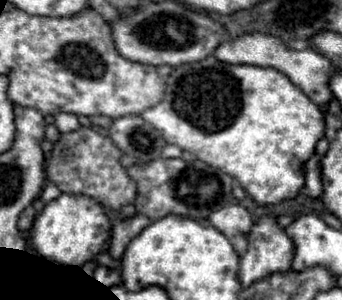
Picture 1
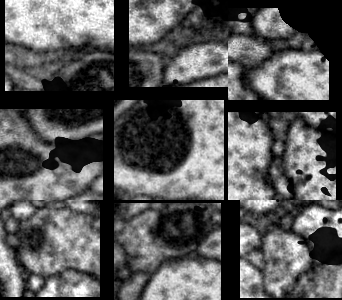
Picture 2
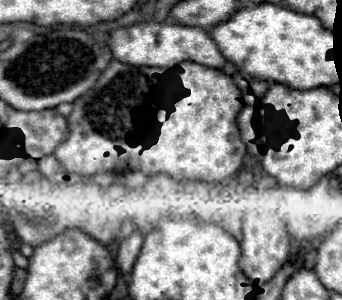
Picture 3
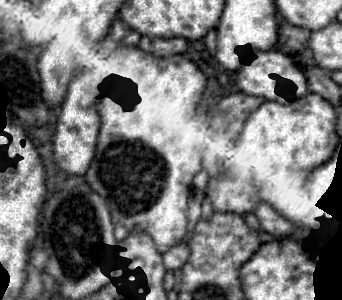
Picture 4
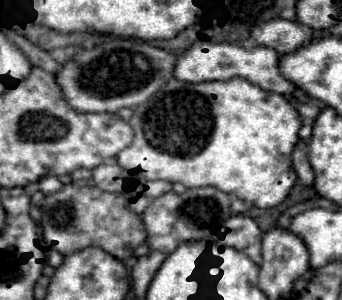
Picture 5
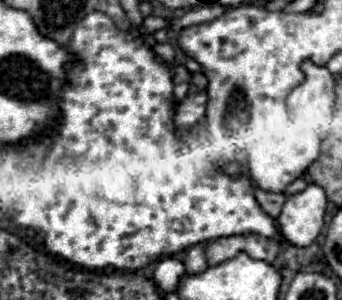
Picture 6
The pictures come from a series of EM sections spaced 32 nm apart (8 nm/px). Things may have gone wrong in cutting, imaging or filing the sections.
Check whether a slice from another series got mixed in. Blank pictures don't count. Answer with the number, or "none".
6

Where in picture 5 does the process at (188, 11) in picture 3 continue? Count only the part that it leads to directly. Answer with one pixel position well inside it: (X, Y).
(283, 35)

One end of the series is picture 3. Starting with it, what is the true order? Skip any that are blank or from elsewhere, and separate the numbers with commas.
3, 4, 5, 2, 1

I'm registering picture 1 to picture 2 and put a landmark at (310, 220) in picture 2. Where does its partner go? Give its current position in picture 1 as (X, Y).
(303, 228)

